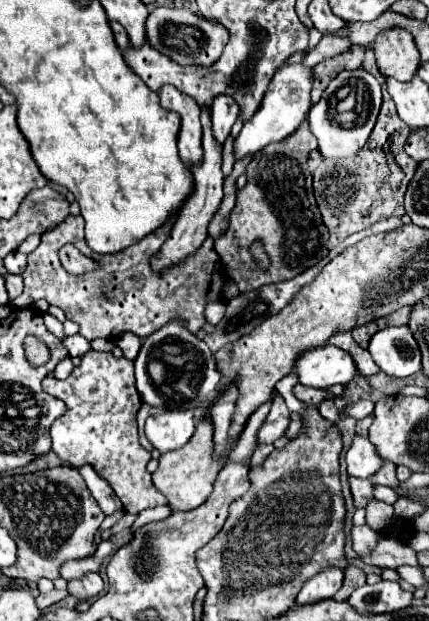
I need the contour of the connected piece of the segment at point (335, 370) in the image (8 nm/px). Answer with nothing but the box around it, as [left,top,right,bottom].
[294,345,356,389]

